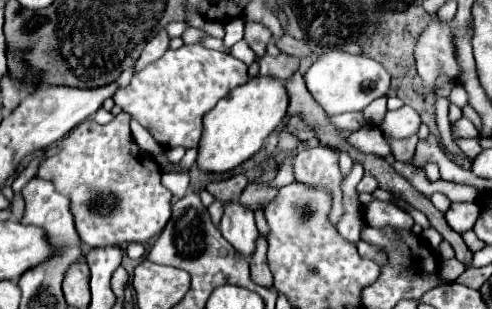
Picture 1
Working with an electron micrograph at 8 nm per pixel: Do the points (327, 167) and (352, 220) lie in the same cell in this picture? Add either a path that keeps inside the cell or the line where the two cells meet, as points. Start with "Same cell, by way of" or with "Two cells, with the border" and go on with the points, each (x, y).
Two cells, with the border (336, 227), (345, 212), (343, 204), (344, 194), (342, 192), (341, 187), (343, 177)

